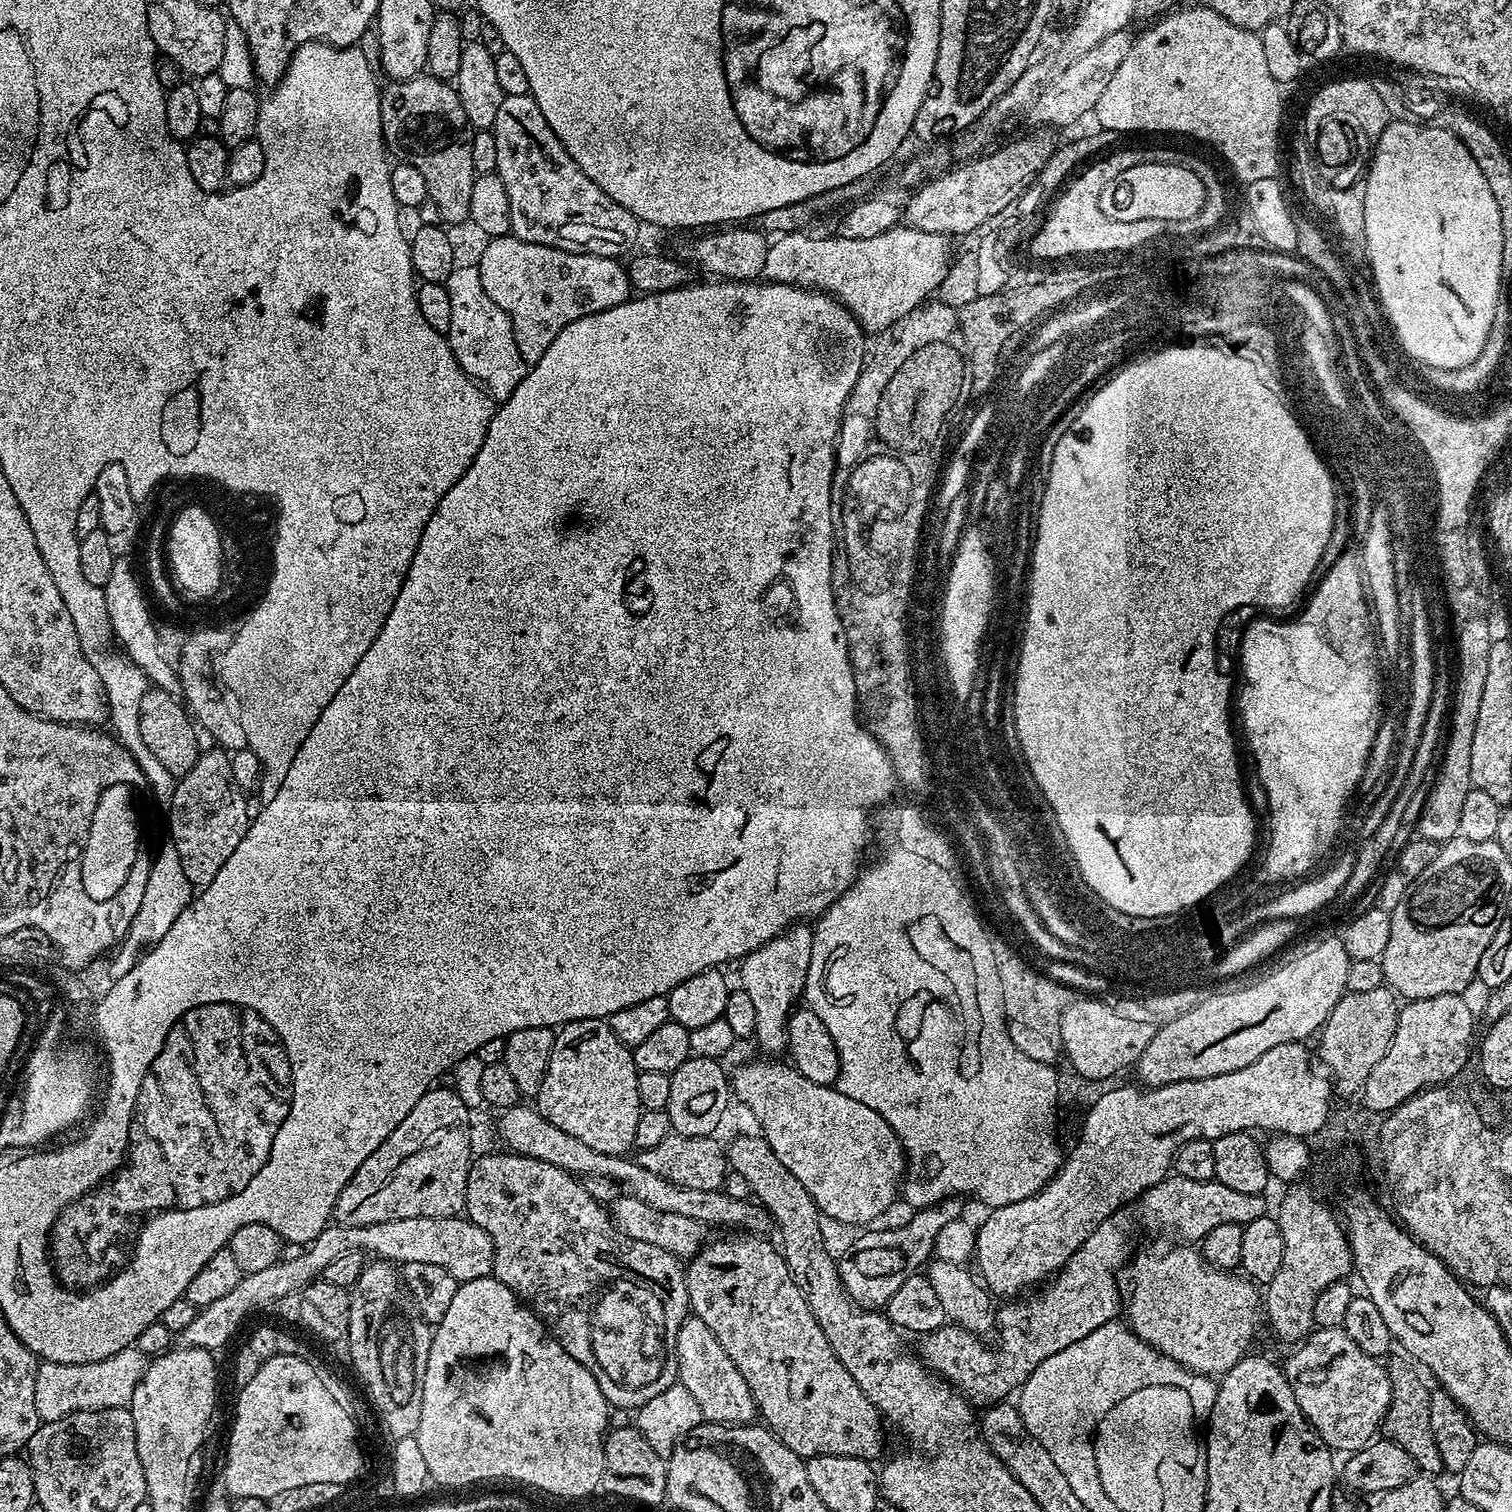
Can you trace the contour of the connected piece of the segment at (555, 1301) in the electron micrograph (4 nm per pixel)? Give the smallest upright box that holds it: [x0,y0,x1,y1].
[464,1150,689,1410]

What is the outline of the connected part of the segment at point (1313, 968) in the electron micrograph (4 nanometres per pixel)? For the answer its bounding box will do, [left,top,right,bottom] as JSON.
[1134,935,1352,1088]

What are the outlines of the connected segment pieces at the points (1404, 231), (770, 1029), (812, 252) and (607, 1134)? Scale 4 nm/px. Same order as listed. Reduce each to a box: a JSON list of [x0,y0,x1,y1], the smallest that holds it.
[[1362,120,1505,370],[738,923,814,1053],[763,226,950,334],[534,1020,642,1156]]

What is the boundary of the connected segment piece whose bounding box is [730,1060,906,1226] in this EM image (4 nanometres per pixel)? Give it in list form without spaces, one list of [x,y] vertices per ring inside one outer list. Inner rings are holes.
[[[756,1060],[753,1064],[744,1064],[730,1076],[730,1088],[736,1096],[752,1111],[754,1119],[760,1123],[759,1131],[764,1141],[778,1154],[778,1162],[802,1182],[806,1194],[820,1209],[825,1217],[837,1220],[840,1224],[866,1224],[876,1220],[895,1200],[902,1188],[906,1176],[906,1157],[900,1139],[894,1134],[890,1122],[870,1110],[863,1102],[854,1102],[854,1098],[846,1098],[831,1084],[810,1082],[810,1078],[802,1078],[798,1069],[791,1063],[767,1064],[764,1060]]]

